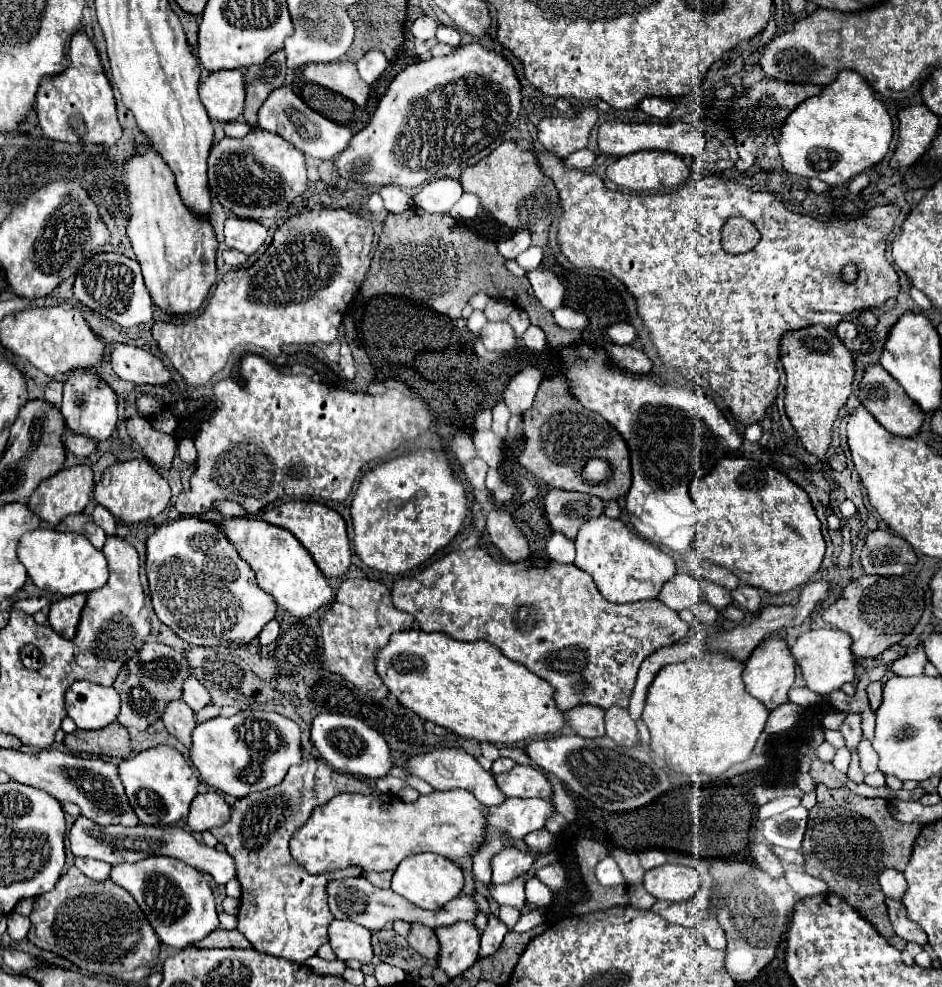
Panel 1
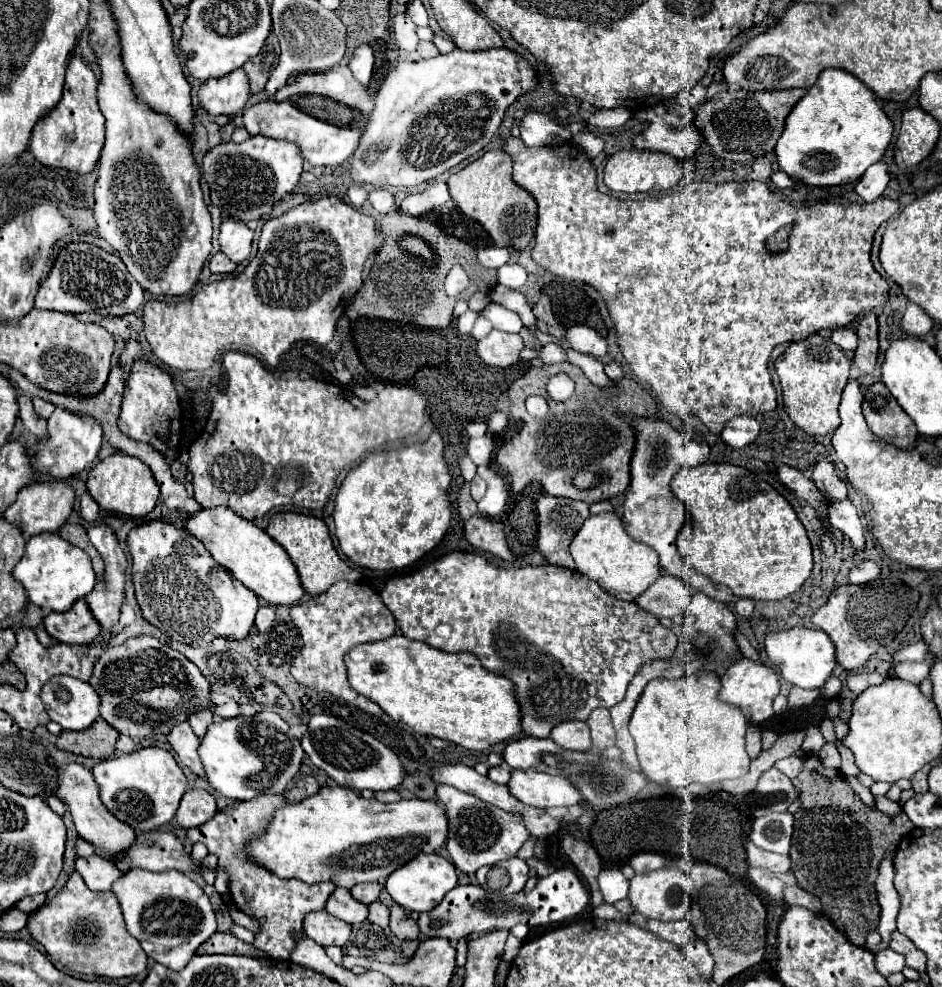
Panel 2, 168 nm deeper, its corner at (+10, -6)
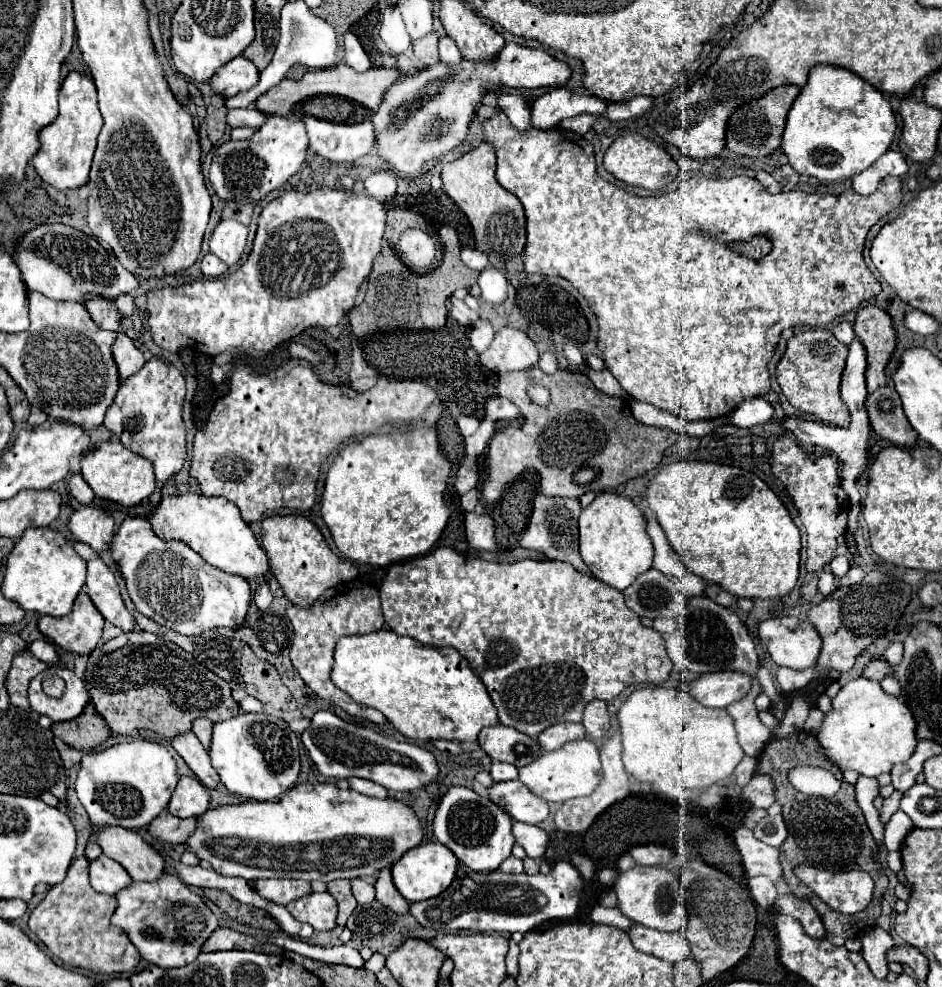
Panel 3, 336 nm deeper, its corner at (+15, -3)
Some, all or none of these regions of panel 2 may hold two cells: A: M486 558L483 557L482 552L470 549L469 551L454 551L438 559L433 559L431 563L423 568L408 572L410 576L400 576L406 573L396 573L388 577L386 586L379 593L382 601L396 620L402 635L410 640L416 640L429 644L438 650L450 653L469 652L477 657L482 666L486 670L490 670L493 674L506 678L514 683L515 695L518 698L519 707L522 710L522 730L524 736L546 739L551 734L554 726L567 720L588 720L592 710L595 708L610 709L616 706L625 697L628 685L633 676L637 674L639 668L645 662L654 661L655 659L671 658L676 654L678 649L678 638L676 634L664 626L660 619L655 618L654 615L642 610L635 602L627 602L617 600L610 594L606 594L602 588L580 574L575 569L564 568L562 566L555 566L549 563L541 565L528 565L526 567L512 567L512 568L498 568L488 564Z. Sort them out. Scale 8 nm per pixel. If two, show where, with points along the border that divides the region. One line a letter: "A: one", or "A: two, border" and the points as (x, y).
A: one

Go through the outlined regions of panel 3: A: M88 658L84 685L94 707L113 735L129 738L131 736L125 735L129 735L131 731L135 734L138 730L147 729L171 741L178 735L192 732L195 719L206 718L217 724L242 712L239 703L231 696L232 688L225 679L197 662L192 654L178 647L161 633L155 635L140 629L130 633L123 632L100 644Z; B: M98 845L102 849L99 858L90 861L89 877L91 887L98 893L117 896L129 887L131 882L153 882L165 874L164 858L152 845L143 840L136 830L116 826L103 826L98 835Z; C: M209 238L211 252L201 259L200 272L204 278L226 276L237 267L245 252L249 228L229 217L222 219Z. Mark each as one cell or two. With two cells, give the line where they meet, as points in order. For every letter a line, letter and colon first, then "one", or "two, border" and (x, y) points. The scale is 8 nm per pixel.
A: one
B: two, border (102, 854), (116, 860), (133, 880)
C: two, border (210, 253), (212, 252), (216, 255), (230, 269)

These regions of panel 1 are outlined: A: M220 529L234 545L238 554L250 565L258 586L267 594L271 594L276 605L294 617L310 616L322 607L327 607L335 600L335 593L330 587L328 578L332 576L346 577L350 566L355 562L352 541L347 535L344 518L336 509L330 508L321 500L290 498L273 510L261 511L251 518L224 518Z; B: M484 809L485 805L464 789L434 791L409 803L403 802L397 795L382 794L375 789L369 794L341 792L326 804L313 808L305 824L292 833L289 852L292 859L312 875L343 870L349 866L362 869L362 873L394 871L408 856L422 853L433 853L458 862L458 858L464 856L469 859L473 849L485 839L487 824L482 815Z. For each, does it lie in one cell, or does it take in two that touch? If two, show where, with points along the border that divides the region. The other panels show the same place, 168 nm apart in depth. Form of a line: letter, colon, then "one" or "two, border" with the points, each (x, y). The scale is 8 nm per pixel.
A: two, border (252, 516), (262, 518), (269, 523), (287, 529), (308, 552), (317, 568), (327, 578)
B: one

